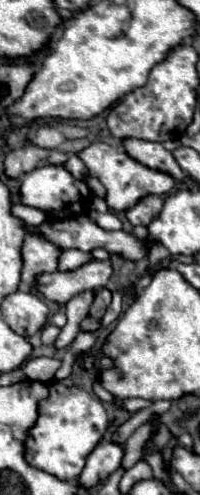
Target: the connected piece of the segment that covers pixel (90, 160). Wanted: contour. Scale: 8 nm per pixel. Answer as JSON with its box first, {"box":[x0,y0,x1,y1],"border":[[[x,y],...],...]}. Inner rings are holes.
{"box":[77,143,175,211],"border":[[[91,143],[83,151],[79,151],[77,157],[87,165],[89,175],[97,177],[103,183],[103,187],[107,191],[105,201],[111,211],[127,211],[139,199],[143,199],[147,195],[167,195],[175,187],[175,181],[171,175],[161,173],[161,171],[153,171],[153,169],[137,163],[135,159],[131,159],[127,153],[113,149],[107,143]]]}

